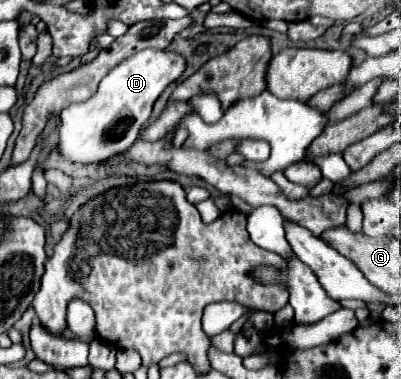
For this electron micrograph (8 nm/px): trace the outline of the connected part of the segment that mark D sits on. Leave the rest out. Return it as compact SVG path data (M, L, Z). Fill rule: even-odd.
M145 49L141 53L135 53L133 57L129 57L115 69L111 69L101 79L99 89L91 99L73 103L61 111L61 129L59 129L59 145L57 145L59 157L65 161L71 161L71 163L89 163L89 161L99 161L97 159L99 155L113 157L113 155L127 151L137 141L143 123L151 117L153 103L157 101L157 97L183 71L185 71L185 59L181 55L171 53L171 51L157 51L157 49Z

